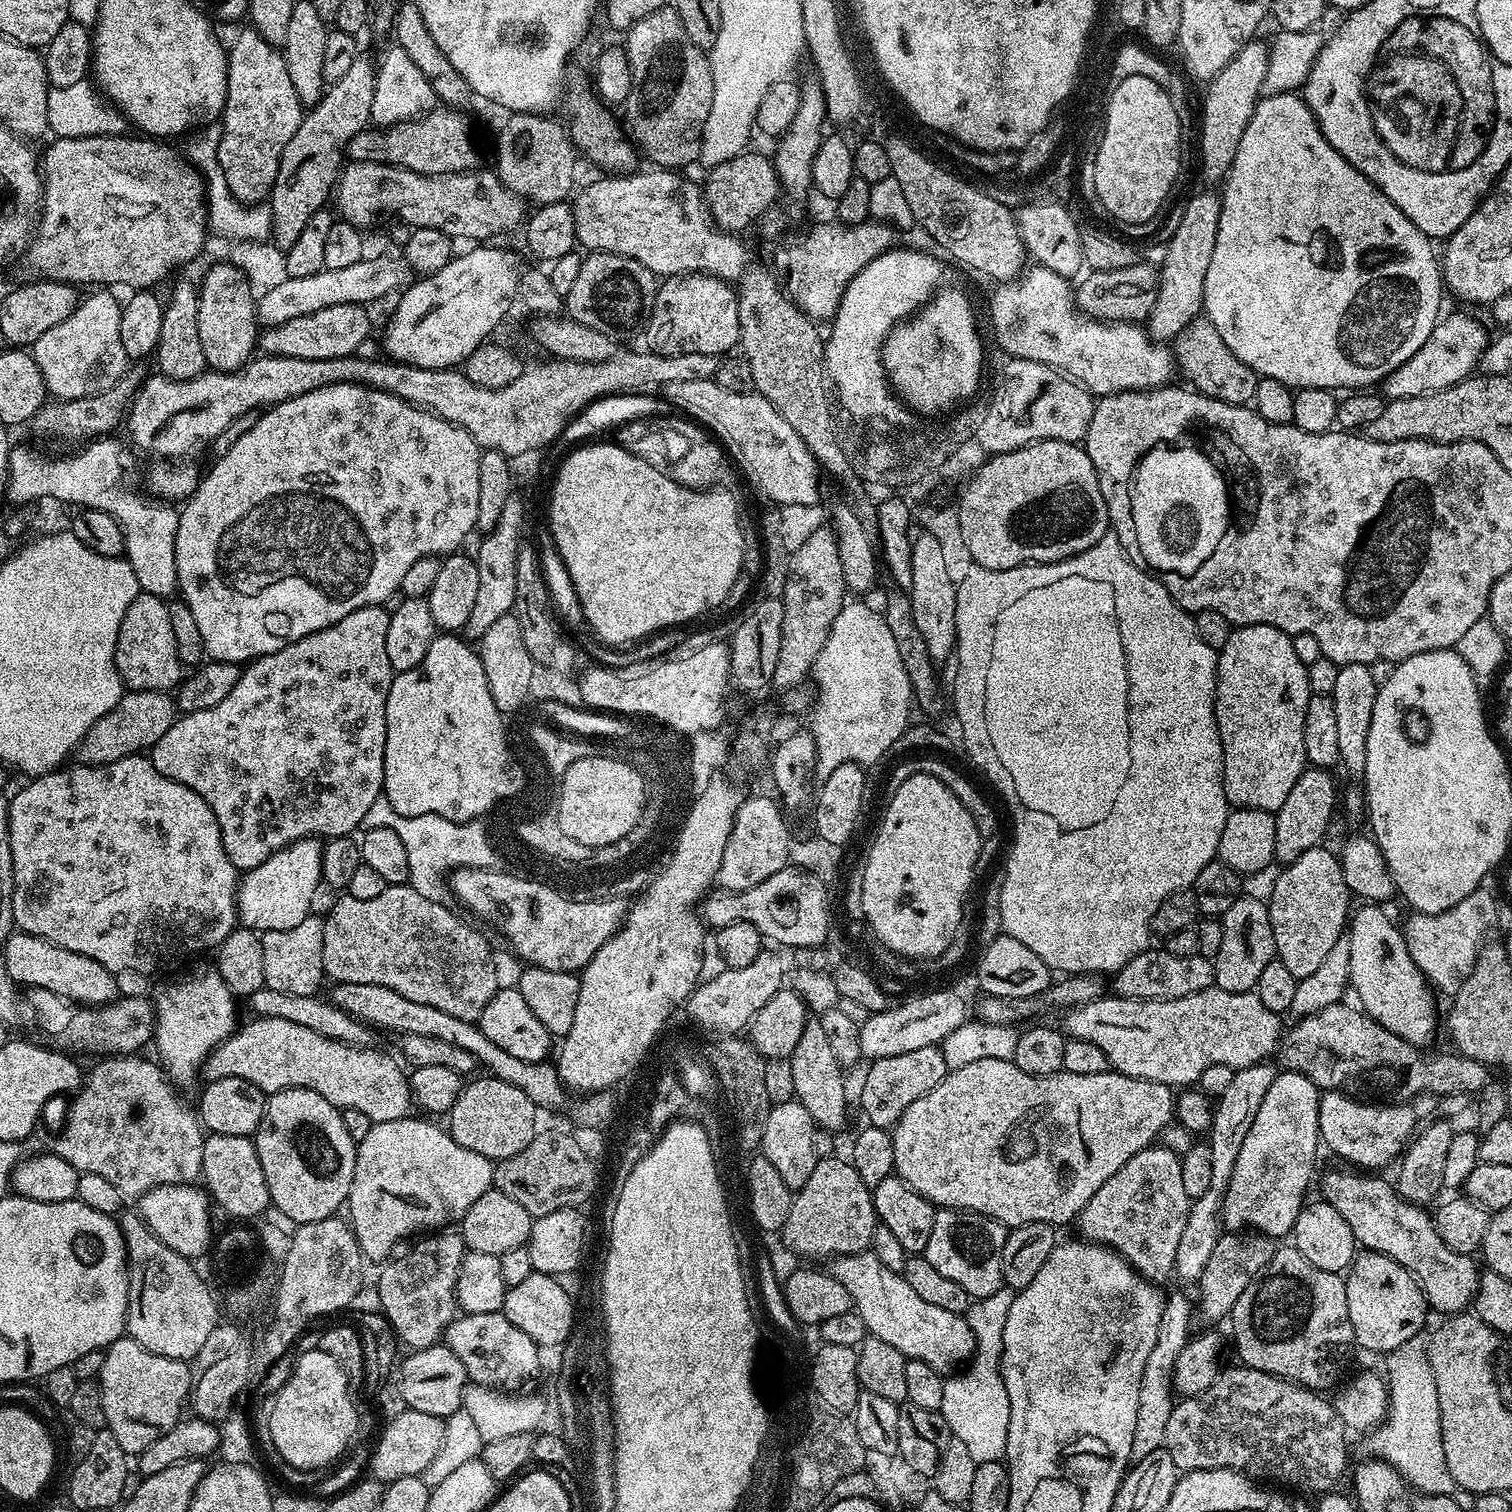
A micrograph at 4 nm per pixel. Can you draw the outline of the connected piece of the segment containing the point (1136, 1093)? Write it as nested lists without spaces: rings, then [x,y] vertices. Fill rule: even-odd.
[[[981,1058],[978,1062],[969,1062],[966,1066],[958,1066],[951,1069],[930,1090],[930,1094],[922,1094],[918,1102],[914,1102],[906,1109],[906,1114],[891,1129],[894,1146],[894,1168],[895,1175],[900,1176],[910,1187],[918,1190],[922,1198],[941,1208],[965,1208],[967,1212],[977,1212],[988,1216],[991,1220],[997,1220],[999,1224],[1011,1230],[1029,1224],[1030,1222],[1046,1222],[1053,1226],[1068,1224],[1077,1219],[1080,1211],[1098,1194],[1098,1186],[1106,1182],[1134,1154],[1138,1154],[1143,1148],[1153,1147],[1158,1137],[1173,1123],[1176,1111],[1176,1096],[1173,1089],[1167,1084],[1159,1084],[1153,1080],[1143,1080],[1127,1076],[1115,1070],[1109,1070],[1102,1074],[1070,1074],[1069,1072],[1055,1072],[1049,1076],[1035,1076],[1026,1074],[1026,1070],[1018,1070],[1018,1066],[1011,1060],[1002,1058]]]

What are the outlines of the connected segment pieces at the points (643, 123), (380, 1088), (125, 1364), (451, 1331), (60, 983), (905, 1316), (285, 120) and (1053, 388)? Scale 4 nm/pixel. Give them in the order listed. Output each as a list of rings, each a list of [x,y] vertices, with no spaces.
[[[669,6],[654,10],[654,14],[646,14],[638,22],[627,29],[625,40],[622,40],[624,52],[630,58],[630,74],[632,89],[622,105],[622,127],[627,139],[638,149],[639,155],[649,160],[649,165],[660,170],[684,170],[687,164],[696,164],[700,159],[700,143],[706,126],[706,118],[710,118],[710,102],[714,102],[714,74],[712,61],[705,49],[694,46],[690,42],[690,34],[686,34],[686,26],[682,26],[682,18],[678,18],[675,7]]]
[[[261,1016],[252,1018],[245,1028],[244,1025],[237,1027],[231,1036],[227,1036],[204,1060],[202,1074],[207,1081],[218,1078],[246,1078],[246,1082],[254,1082],[254,1086],[258,1086],[265,1094],[281,1092],[287,1088],[309,1088],[322,1094],[322,1098],[326,1098],[326,1102],[336,1108],[362,1110],[373,1124],[381,1124],[403,1120],[411,1117],[414,1112],[409,1073],[400,1069],[401,1061],[393,1056],[379,1052],[376,1046],[356,1047],[343,1044],[334,1038],[323,1037],[309,1027],[288,1022],[285,1018]]]
[[[124,1334],[107,1345],[98,1383],[106,1428],[118,1438],[122,1450],[135,1458],[182,1419],[180,1411],[189,1403],[194,1372],[189,1361],[162,1358],[162,1354],[146,1350]]]
[[[503,1311],[457,1315],[444,1331],[442,1340],[450,1350],[454,1350],[454,1354],[458,1354],[469,1381],[487,1388],[515,1393],[523,1389],[520,1387],[527,1380],[534,1379],[540,1368],[541,1349],[527,1334],[522,1334],[514,1322],[506,1319]]]
[[[13,931],[2,945],[2,963],[7,974],[17,986],[25,989],[41,988],[77,1006],[99,1006],[117,999],[116,977],[110,969],[86,958],[86,954],[74,954],[46,938],[38,938],[29,932]]]
[[[871,1250],[835,1257],[831,1264],[832,1276],[838,1278],[838,1282],[842,1282],[842,1286],[846,1286],[846,1294],[850,1294],[854,1311],[862,1318],[865,1329],[871,1335],[882,1338],[882,1342],[890,1342],[890,1346],[894,1346],[894,1350],[898,1350],[909,1360],[921,1360],[934,1366],[934,1370],[938,1370],[941,1374],[951,1373],[957,1366],[971,1360],[972,1352],[976,1349],[976,1339],[970,1330],[967,1319],[959,1312],[942,1310],[942,1306],[930,1306],[930,1302],[925,1302],[911,1288],[910,1282],[904,1280],[901,1273],[886,1270],[886,1266],[882,1266],[882,1262],[878,1262],[878,1258]]]
[[[245,28],[227,51],[226,102],[221,112],[216,160],[236,200],[254,206],[271,195],[282,150],[301,125],[304,105],[291,85],[283,53],[254,28]]]
[[[1015,358],[1007,362],[992,392],[992,400],[987,401],[986,418],[982,418],[974,437],[984,454],[1018,450],[1040,440],[1080,444],[1094,414],[1092,393],[1042,362]]]

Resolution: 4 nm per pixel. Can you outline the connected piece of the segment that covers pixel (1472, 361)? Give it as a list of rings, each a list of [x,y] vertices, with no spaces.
[[[1447,316],[1437,320],[1434,330],[1430,330],[1430,338],[1426,338],[1420,349],[1410,354],[1410,358],[1382,382],[1382,392],[1388,400],[1446,390],[1477,371],[1480,359],[1488,349],[1490,333],[1472,316]]]

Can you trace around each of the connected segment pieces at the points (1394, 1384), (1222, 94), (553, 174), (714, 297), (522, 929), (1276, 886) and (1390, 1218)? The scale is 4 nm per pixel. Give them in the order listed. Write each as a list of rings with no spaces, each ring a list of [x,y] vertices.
[[[1419,1335],[1410,1338],[1410,1342],[1402,1342],[1398,1350],[1387,1353],[1388,1411],[1384,1422],[1371,1433],[1372,1448],[1383,1463],[1392,1465],[1416,1491],[1430,1496],[1454,1497],[1459,1504],[1467,1505],[1469,1493],[1458,1491],[1454,1478],[1450,1478],[1450,1469],[1446,1467],[1438,1386],[1434,1382],[1434,1370],[1430,1370],[1425,1344],[1425,1337]]]
[[[1253,38],[1247,44],[1242,45],[1238,50],[1238,54],[1234,54],[1234,58],[1230,58],[1230,62],[1226,62],[1226,66],[1222,66],[1222,70],[1211,80],[1207,81],[1206,88],[1208,93],[1204,96],[1204,113],[1198,116],[1198,126],[1200,122],[1200,164],[1204,167],[1204,176],[1208,180],[1223,181],[1228,175],[1230,166],[1234,162],[1234,154],[1238,154],[1238,142],[1242,142],[1242,134],[1246,134],[1246,126],[1250,122],[1250,118],[1256,109],[1256,103],[1262,98],[1264,92],[1264,79],[1266,78],[1266,66],[1268,65],[1268,44],[1265,41],[1260,41],[1260,38]]]
[[[514,112],[507,118],[509,120],[501,126],[500,137],[496,140],[494,171],[500,181],[521,200],[533,200],[536,206],[567,201],[574,192],[576,156],[578,160],[578,149],[572,143],[567,127],[548,114]]]
[[[705,272],[669,276],[657,287],[656,301],[646,325],[647,332],[646,348],[650,352],[663,356],[706,354],[723,357],[740,342],[737,289],[729,281],[707,276]]]
[[[495,867],[486,868],[486,874],[474,876],[478,886],[472,886],[472,892],[458,901],[459,907],[469,908],[478,919],[500,928],[509,946],[525,960],[523,963],[533,968],[579,973],[620,929],[618,918],[626,915],[625,901],[620,898],[574,901],[555,887],[524,876],[511,876]]]
[[[1317,846],[1306,850],[1306,854],[1298,854],[1294,862],[1283,865],[1276,876],[1276,881],[1272,884],[1272,893],[1266,896],[1268,913],[1270,914],[1270,926],[1274,930],[1274,946],[1276,947],[1276,959],[1282,962],[1282,966],[1287,966],[1290,974],[1294,978],[1301,980],[1314,970],[1318,970],[1319,964],[1326,959],[1326,954],[1330,954],[1330,949],[1338,938],[1345,935],[1346,925],[1350,920],[1350,893],[1346,882],[1342,878],[1342,866],[1339,855],[1332,852],[1325,846]]]
[[[1350,1171],[1326,1173],[1321,1180],[1319,1177],[1318,1188],[1320,1184],[1323,1203],[1334,1206],[1334,1210],[1346,1218],[1346,1226],[1350,1226],[1357,1245],[1380,1252],[1407,1268],[1420,1283],[1424,1300],[1433,1313],[1441,1312],[1444,1318],[1467,1313],[1480,1285],[1481,1269],[1476,1268],[1473,1257],[1450,1250],[1450,1246],[1442,1242],[1442,1234],[1438,1234],[1433,1213],[1427,1207],[1403,1200],[1395,1187],[1380,1177],[1382,1175]]]

